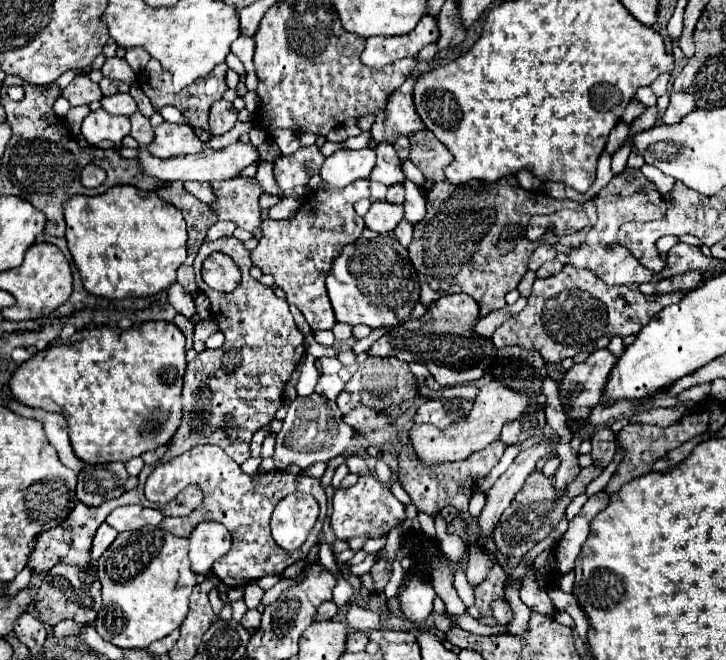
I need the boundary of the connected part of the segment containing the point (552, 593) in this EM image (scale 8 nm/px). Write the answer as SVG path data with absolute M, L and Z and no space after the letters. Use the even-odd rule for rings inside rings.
M552 585L546 587L546 592L552 599L552 602L556 608L566 611L572 617L579 637L584 643L586 643L588 621L585 617L585 613L582 611L580 605L578 605L578 601L574 595L564 593L560 588Z

